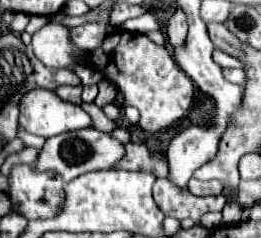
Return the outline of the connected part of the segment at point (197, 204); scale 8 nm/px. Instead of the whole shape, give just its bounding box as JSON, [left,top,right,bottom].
[153,180,209,220]

